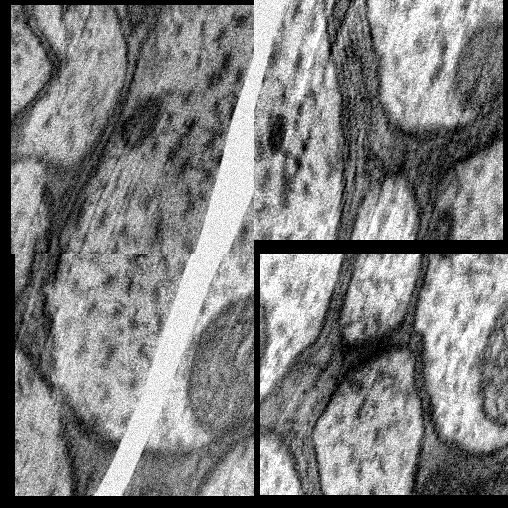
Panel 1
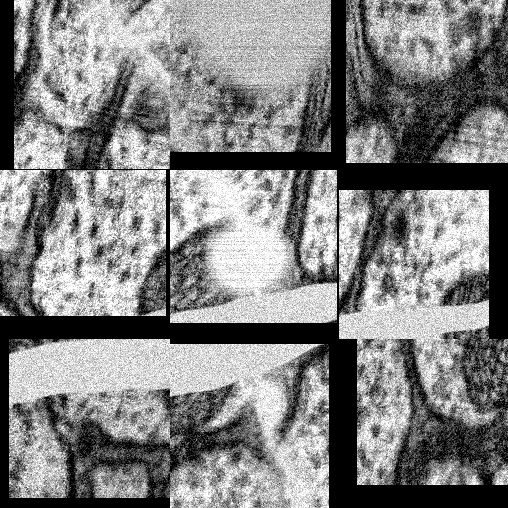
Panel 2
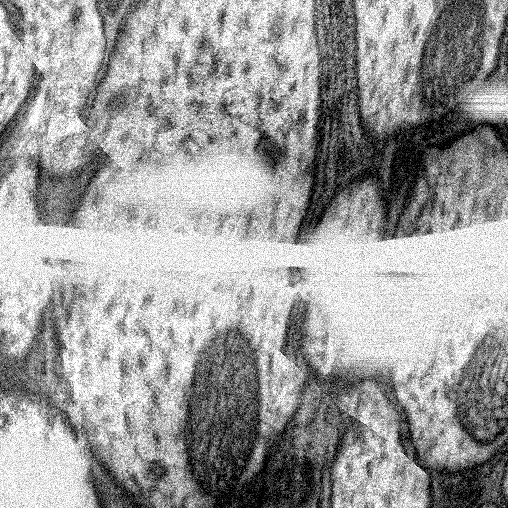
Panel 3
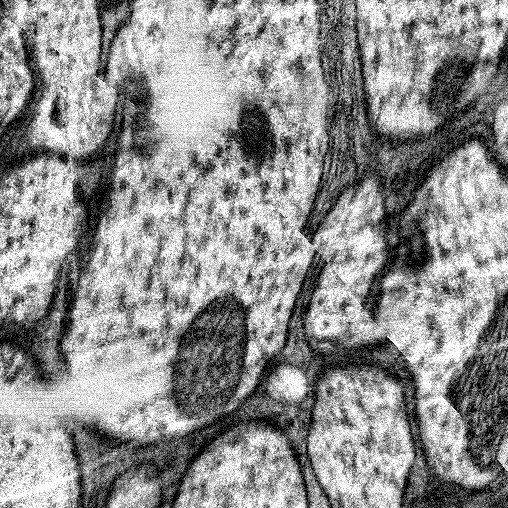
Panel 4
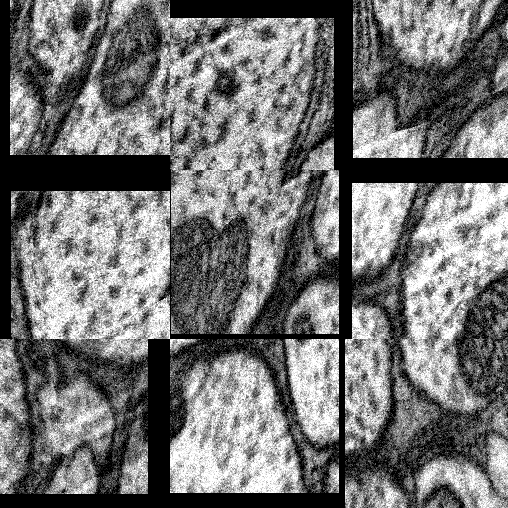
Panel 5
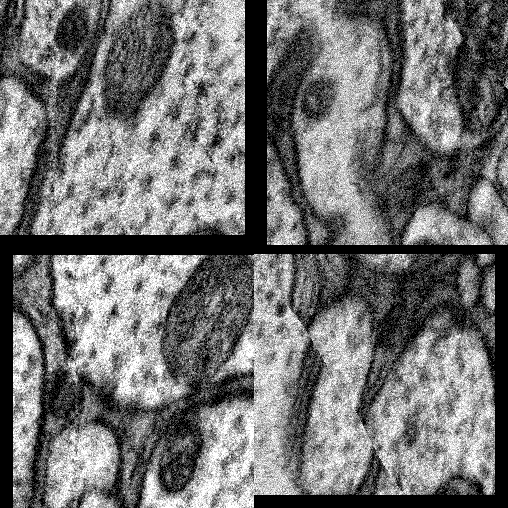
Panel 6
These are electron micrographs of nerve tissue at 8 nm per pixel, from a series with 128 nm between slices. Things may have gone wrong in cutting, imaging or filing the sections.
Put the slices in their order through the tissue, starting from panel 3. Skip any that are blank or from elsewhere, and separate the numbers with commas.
3, 1, 4, 2, 5, 6

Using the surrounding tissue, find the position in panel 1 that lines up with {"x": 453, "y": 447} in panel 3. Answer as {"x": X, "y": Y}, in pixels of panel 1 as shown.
{"x": 478, "y": 434}

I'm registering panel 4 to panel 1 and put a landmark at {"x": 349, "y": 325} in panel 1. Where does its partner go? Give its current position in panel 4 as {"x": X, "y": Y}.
{"x": 317, "y": 345}

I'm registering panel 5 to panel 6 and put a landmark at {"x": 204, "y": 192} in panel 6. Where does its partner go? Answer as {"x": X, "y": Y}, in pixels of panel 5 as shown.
{"x": 187, "y": 182}

